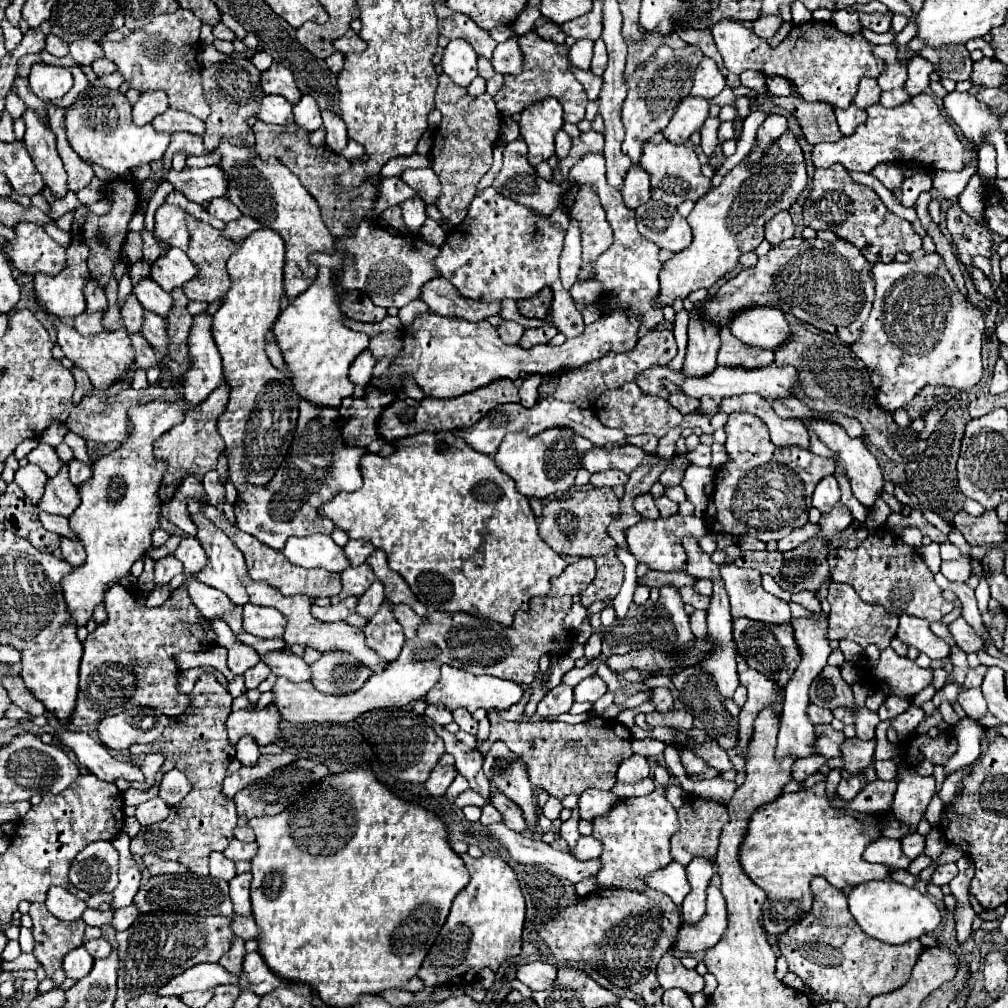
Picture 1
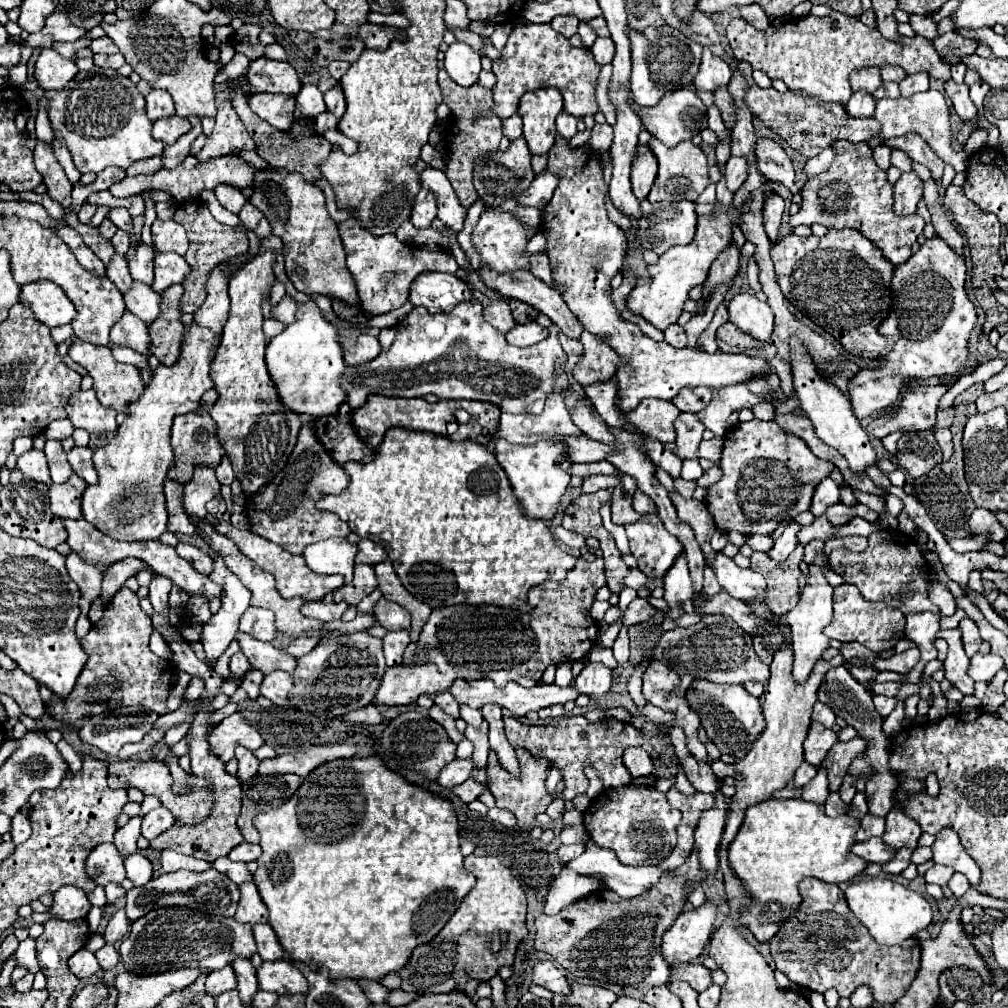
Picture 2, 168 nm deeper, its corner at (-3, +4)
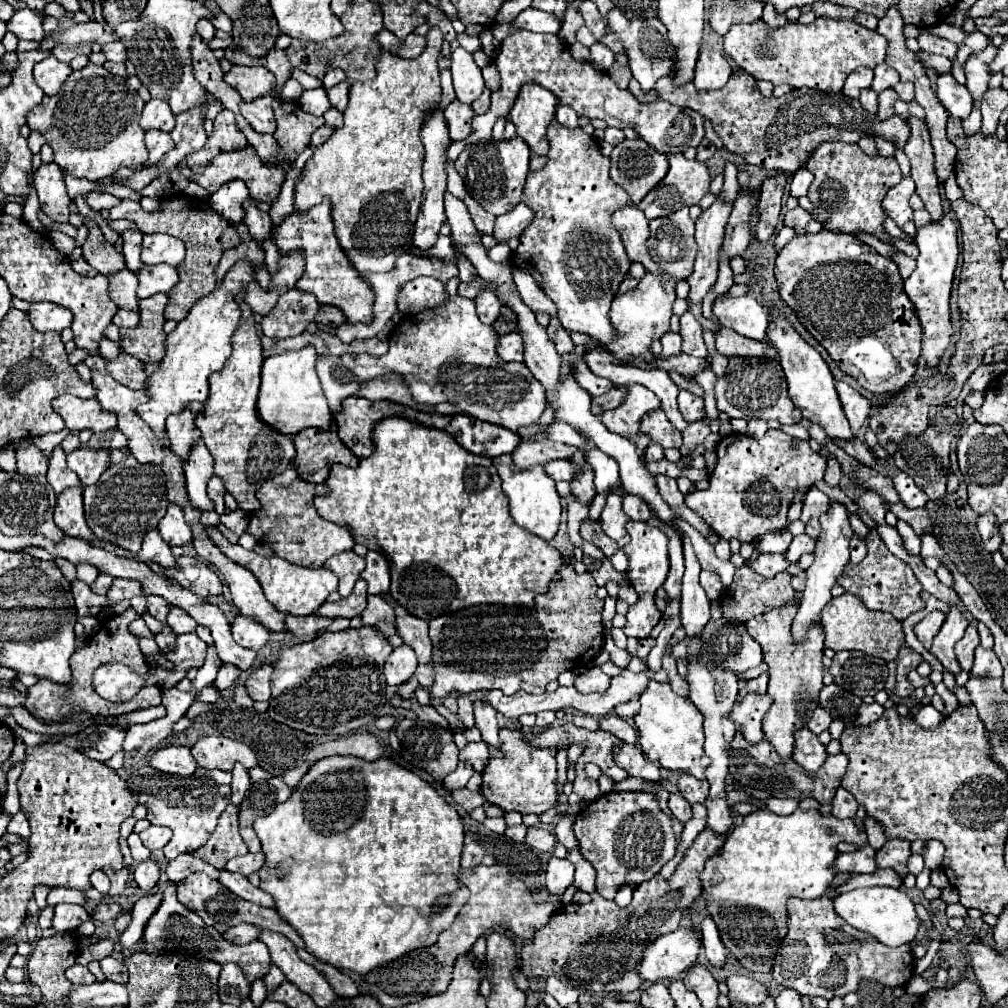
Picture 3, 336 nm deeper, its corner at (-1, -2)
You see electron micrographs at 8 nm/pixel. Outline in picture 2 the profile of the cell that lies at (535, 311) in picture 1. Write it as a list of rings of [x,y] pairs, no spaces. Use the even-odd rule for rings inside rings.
[[[509,300],[511,304],[511,310],[513,310],[513,318],[515,318],[515,322],[517,324],[525,324],[525,322],[531,322],[531,320],[535,320],[537,318],[537,310],[533,308],[533,306],[529,306],[529,304],[525,304],[525,302],[519,302],[519,300]]]

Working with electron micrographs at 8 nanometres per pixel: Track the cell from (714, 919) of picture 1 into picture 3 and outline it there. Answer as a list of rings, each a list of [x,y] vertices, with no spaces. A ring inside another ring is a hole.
[[[679,928],[657,940],[643,952],[637,974],[647,982],[679,978],[697,960],[701,948],[699,936],[691,928]]]

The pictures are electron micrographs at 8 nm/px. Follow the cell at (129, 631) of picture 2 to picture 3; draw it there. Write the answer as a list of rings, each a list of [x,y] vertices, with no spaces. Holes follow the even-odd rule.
[[[129,608],[125,610],[123,614],[117,614],[113,618],[109,618],[101,630],[101,634],[93,636],[87,640],[87,646],[85,648],[79,648],[75,650],[75,654],[71,656],[71,682],[61,686],[57,682],[47,682],[47,680],[39,680],[35,686],[31,686],[27,690],[27,698],[25,698],[25,710],[39,718],[39,720],[45,720],[45,722],[59,722],[59,718],[69,718],[73,714],[91,714],[91,716],[119,716],[119,714],[129,714],[129,712],[137,712],[137,710],[145,710],[149,706],[159,706],[161,704],[161,690],[157,686],[147,686],[145,690],[141,690],[137,694],[137,698],[129,700],[129,702],[121,702],[121,704],[115,704],[115,702],[105,702],[103,698],[99,698],[95,692],[93,692],[93,686],[91,686],[91,676],[93,676],[93,670],[101,664],[107,664],[107,662],[121,662],[125,666],[129,666],[131,670],[135,670],[137,674],[145,674],[147,672],[147,662],[139,650],[139,638],[133,636],[129,632],[129,624],[139,618],[139,614]]]

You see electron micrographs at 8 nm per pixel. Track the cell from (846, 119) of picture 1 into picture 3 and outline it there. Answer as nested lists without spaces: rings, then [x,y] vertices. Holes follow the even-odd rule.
[[[865,88],[865,90],[861,90],[861,96],[859,96],[859,102],[861,102],[861,106],[867,110],[867,112],[871,112],[871,114],[875,114],[877,112],[877,92],[875,90],[871,90],[871,88]]]

